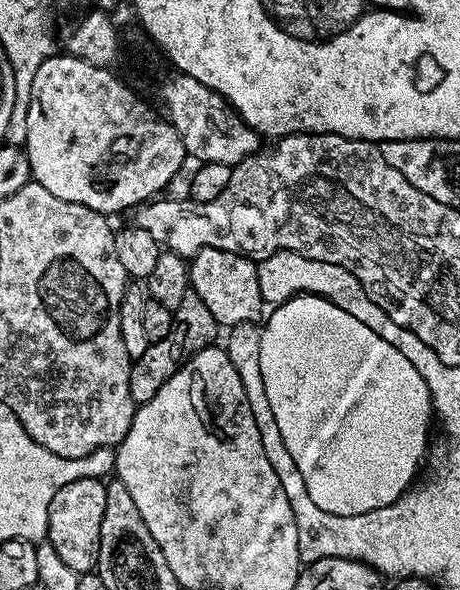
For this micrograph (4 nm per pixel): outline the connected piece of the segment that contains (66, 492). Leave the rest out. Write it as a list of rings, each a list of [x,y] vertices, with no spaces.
[[[82,479],[65,485],[52,499],[48,509],[46,539],[65,564],[76,572],[90,573],[97,568],[100,557],[100,521],[104,521],[107,497],[103,480]]]

